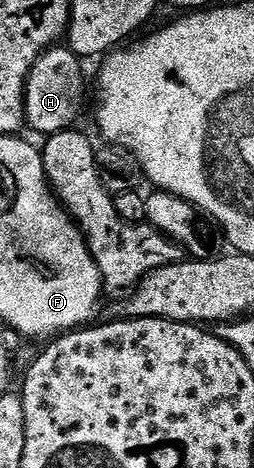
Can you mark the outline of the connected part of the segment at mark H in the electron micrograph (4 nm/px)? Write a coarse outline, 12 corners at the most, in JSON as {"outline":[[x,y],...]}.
{"outline":[[67,45],[39,56],[23,117],[42,137],[72,130],[87,99]]}

